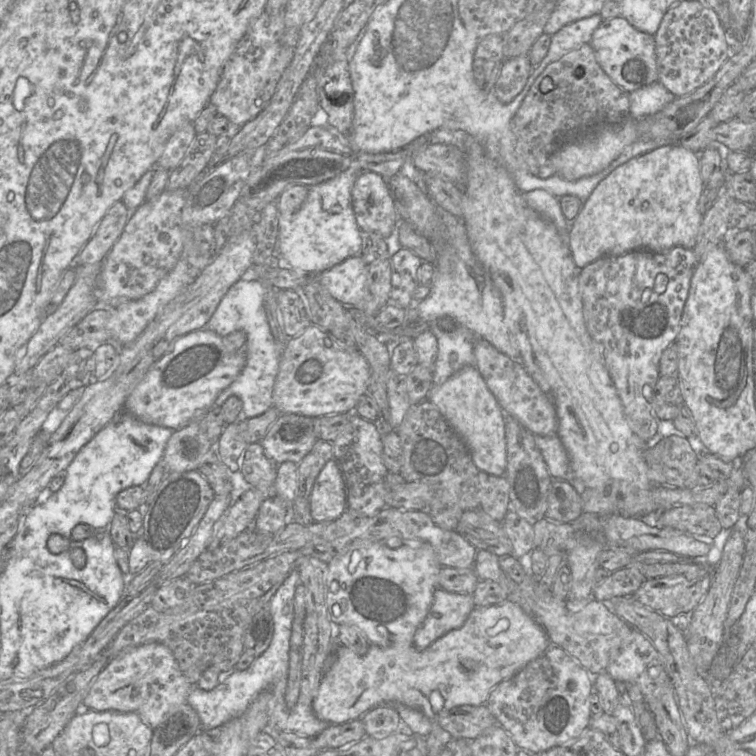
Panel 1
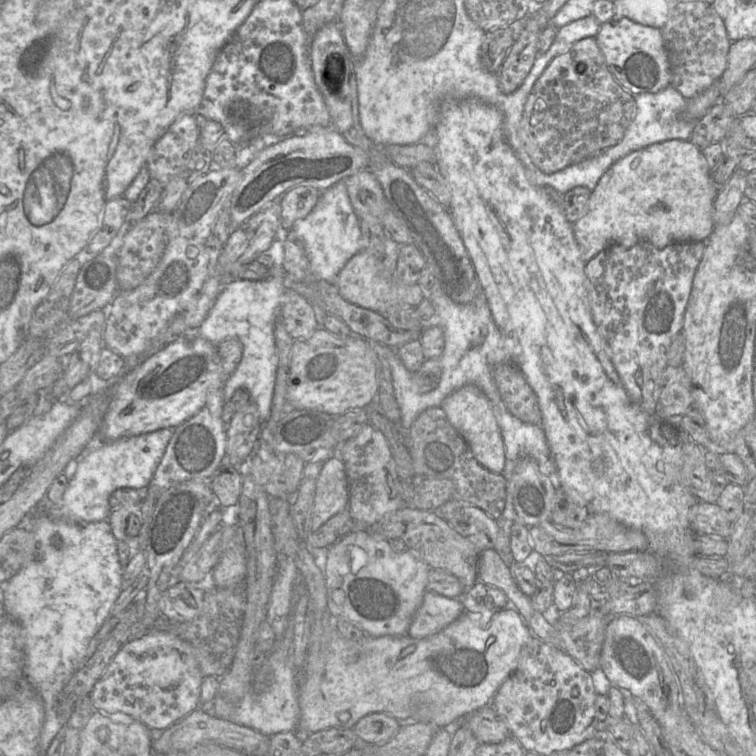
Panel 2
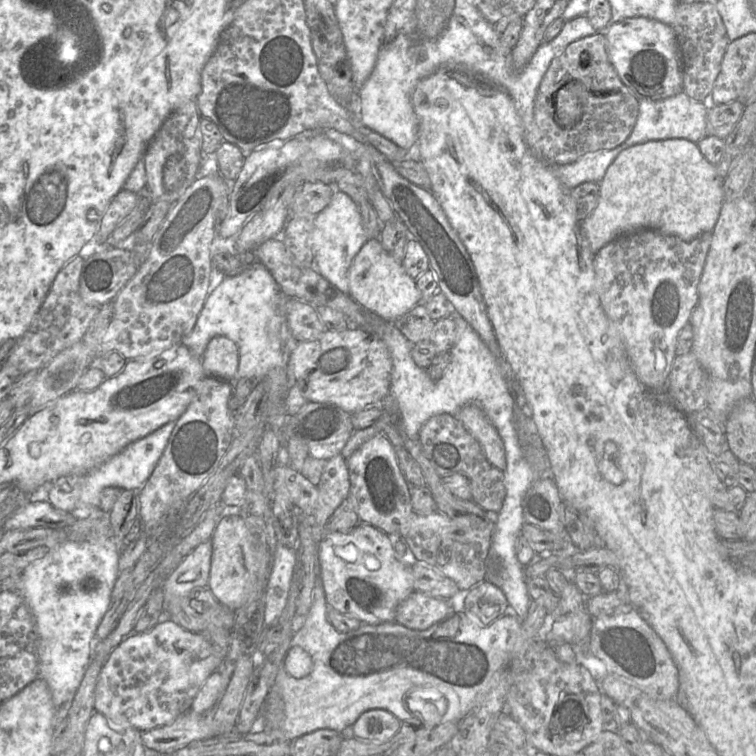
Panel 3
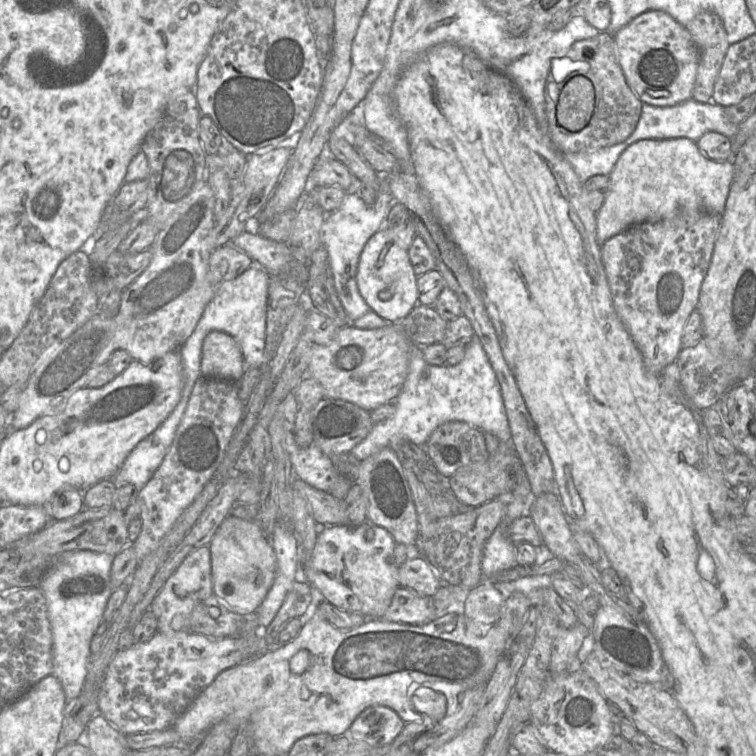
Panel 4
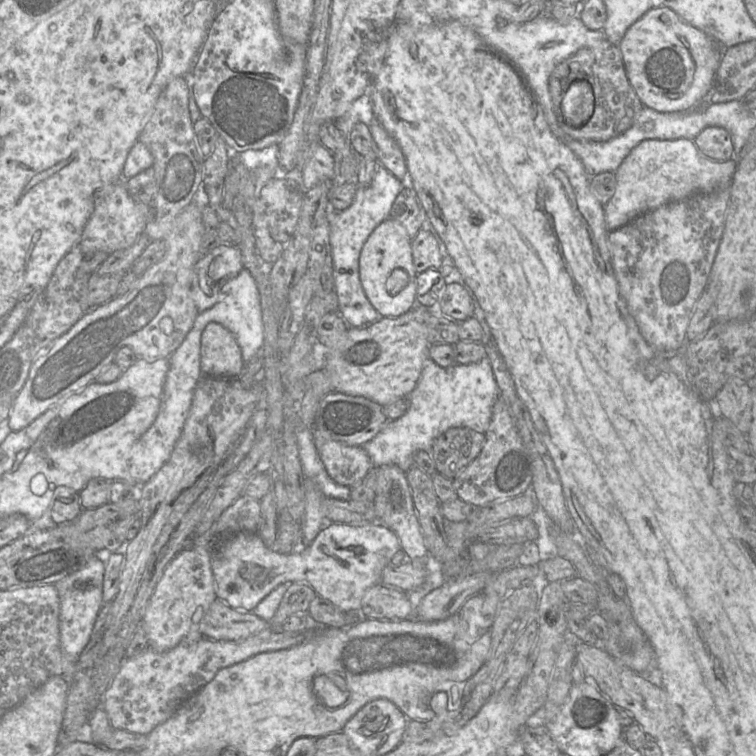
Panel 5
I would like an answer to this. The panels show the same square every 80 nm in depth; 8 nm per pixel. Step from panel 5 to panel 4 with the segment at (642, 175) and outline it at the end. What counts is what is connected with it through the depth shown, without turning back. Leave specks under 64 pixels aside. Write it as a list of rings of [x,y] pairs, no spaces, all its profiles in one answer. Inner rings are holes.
[[[688,138],[639,140],[622,152],[609,174],[609,193],[596,212],[597,242],[602,245],[630,226],[680,213],[722,216],[733,176],[732,160],[711,160]]]

